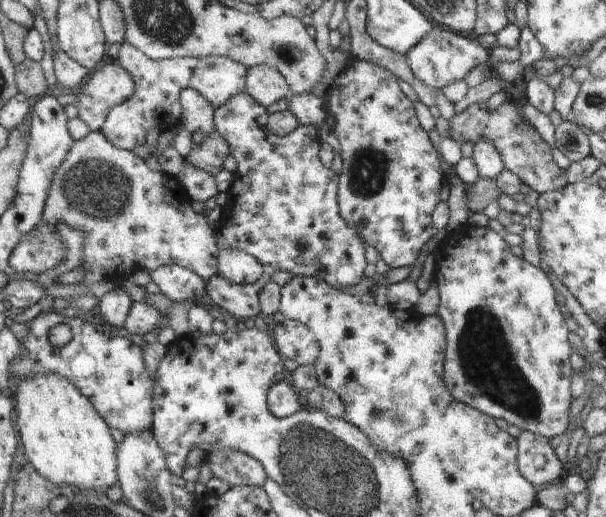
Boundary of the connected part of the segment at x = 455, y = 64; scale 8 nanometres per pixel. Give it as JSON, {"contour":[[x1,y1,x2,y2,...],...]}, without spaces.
{"contour":[[434,24,430,31,405,53,406,67,416,79,433,90,441,90,449,83,463,80,466,73,476,65,487,63,494,65,501,60,513,62,518,59,519,53,516,48,510,49,498,45,492,48,484,48,472,37,462,37,456,32,442,30]]}

